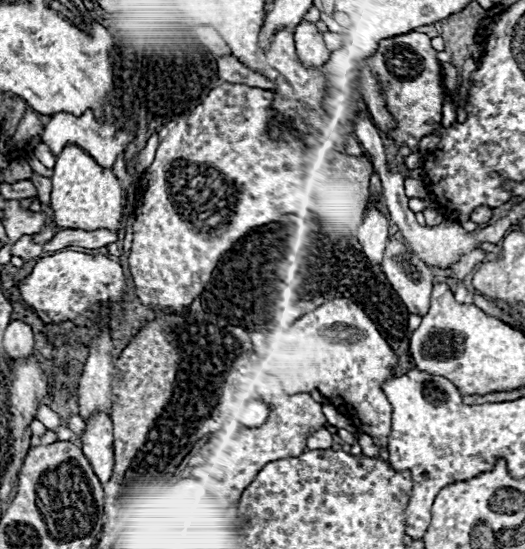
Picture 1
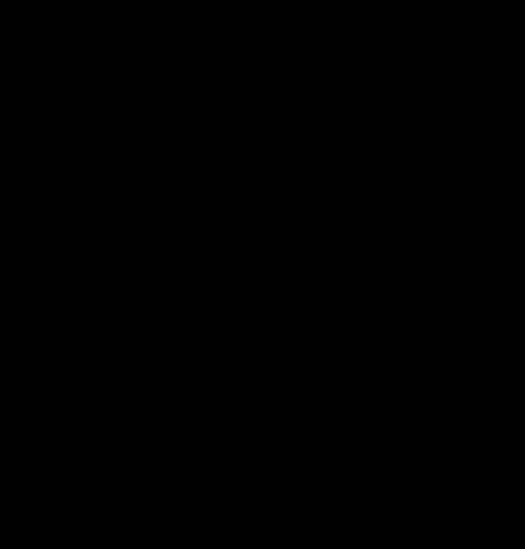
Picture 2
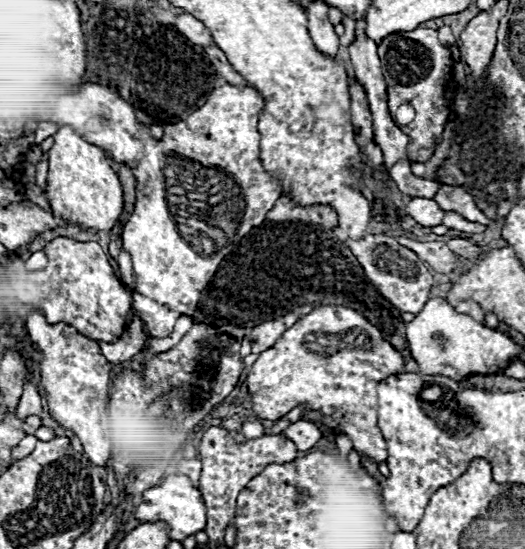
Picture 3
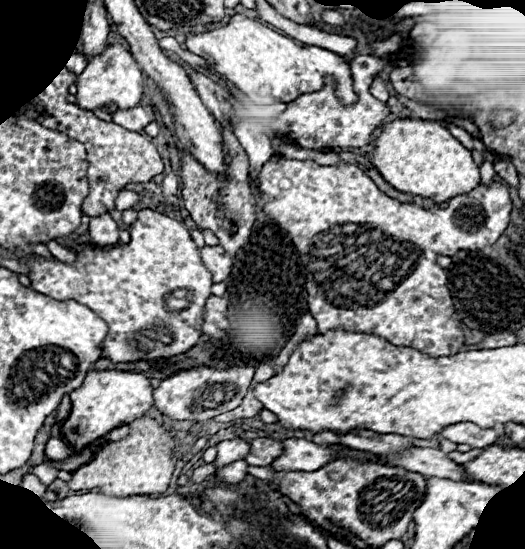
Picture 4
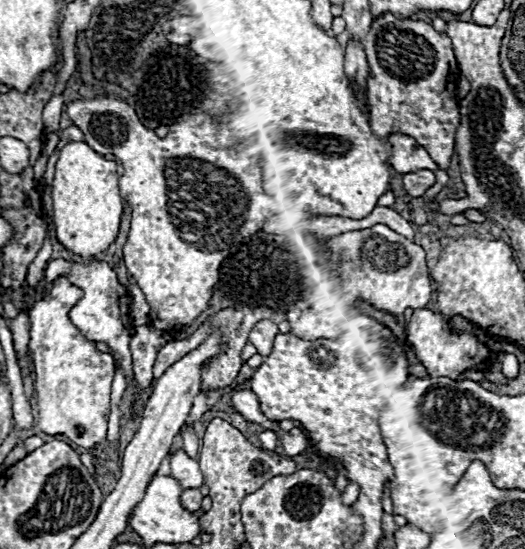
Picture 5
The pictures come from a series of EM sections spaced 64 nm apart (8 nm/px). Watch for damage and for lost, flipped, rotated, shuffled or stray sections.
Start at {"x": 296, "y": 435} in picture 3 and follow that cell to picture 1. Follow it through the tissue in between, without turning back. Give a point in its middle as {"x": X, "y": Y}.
{"x": 322, "y": 439}

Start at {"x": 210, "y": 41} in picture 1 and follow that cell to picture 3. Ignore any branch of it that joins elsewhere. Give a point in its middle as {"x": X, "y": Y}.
{"x": 193, "y": 30}

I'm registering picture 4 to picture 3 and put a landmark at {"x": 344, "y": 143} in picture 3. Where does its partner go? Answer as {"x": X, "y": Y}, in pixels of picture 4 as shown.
{"x": 336, "y": 415}

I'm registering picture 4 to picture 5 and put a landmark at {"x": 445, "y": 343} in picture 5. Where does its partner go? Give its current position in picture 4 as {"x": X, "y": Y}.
{"x": 110, "y": 402}

